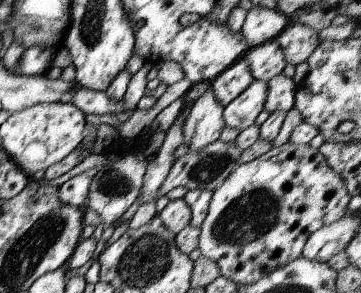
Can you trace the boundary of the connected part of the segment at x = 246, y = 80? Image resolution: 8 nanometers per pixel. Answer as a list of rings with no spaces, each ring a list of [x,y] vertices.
[[[243,57],[227,68],[217,79],[210,83],[215,97],[223,107],[228,106],[241,92],[253,82],[248,61]]]

